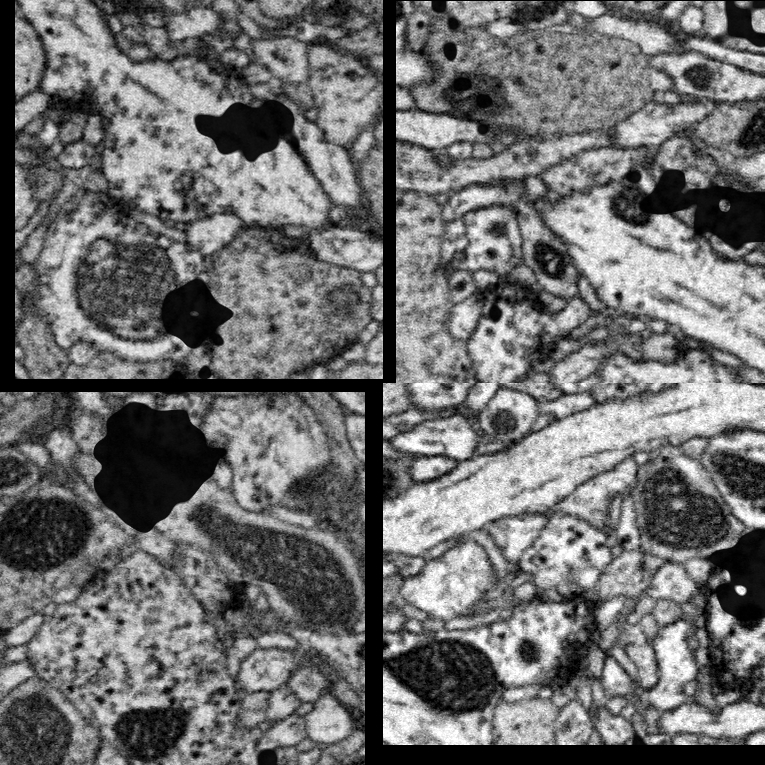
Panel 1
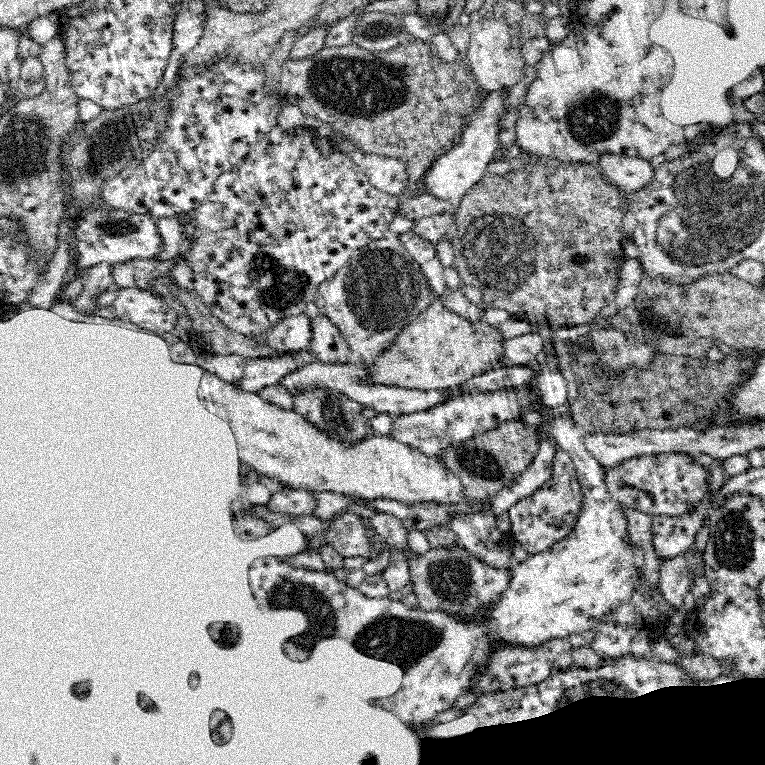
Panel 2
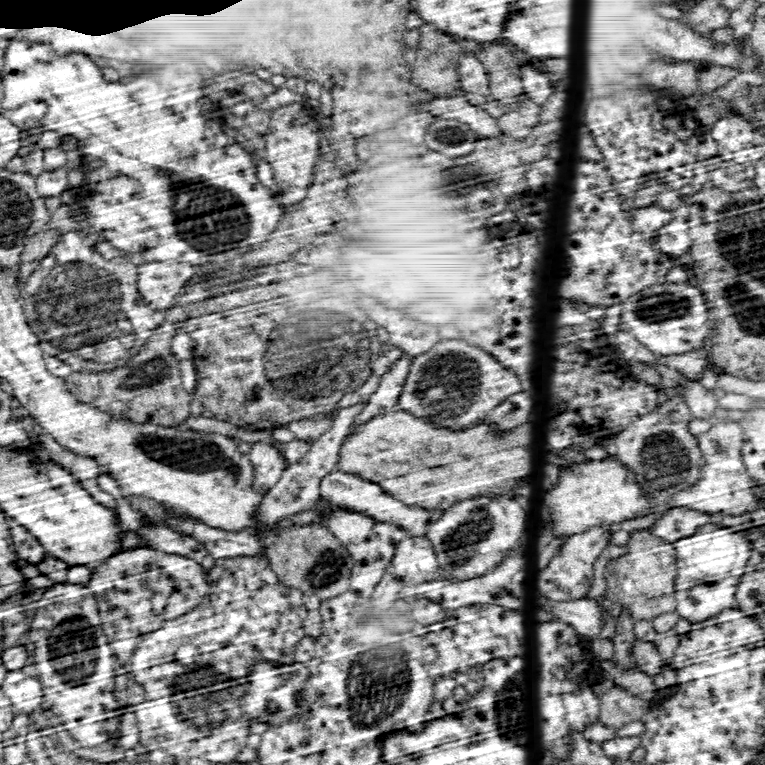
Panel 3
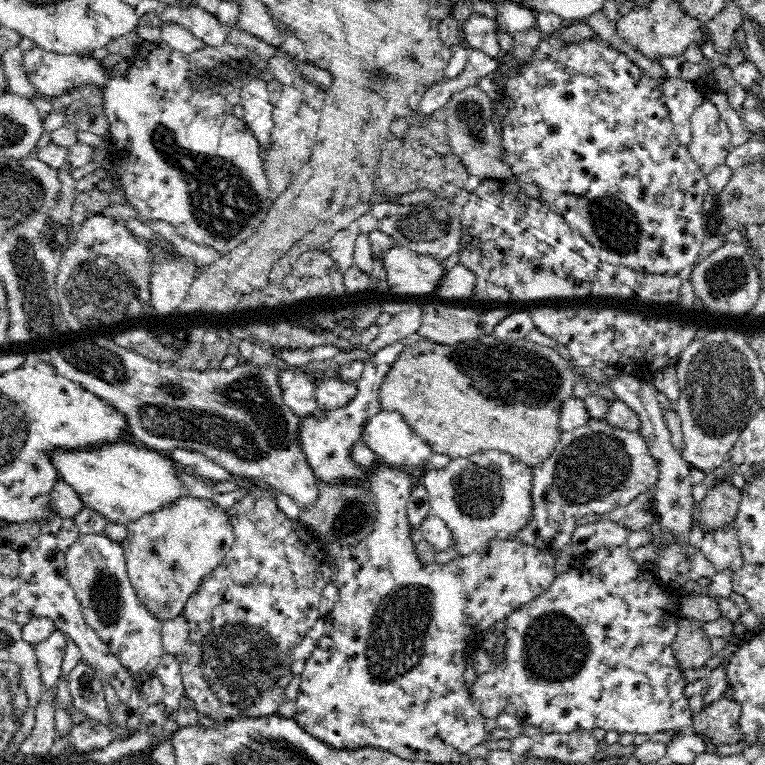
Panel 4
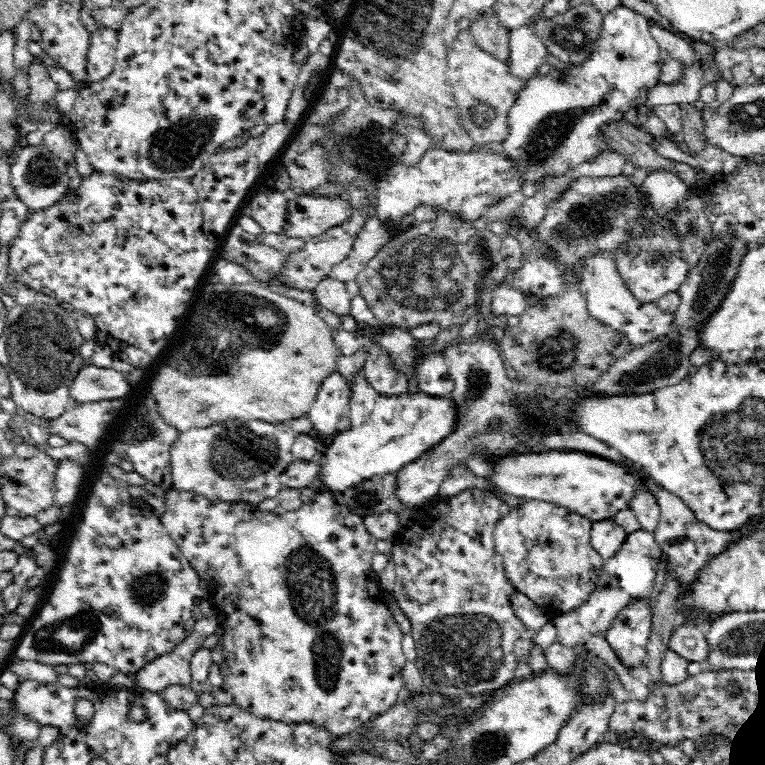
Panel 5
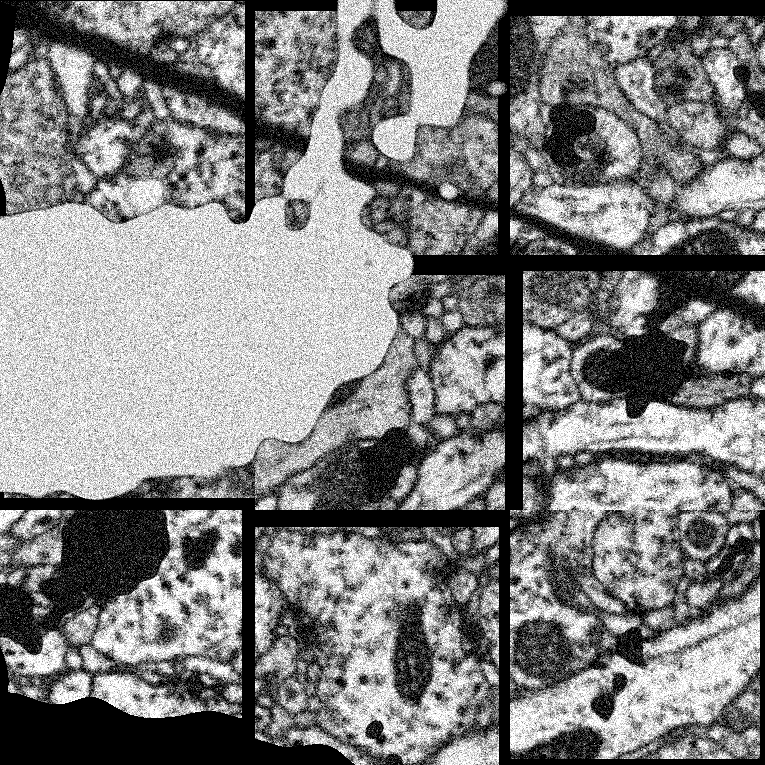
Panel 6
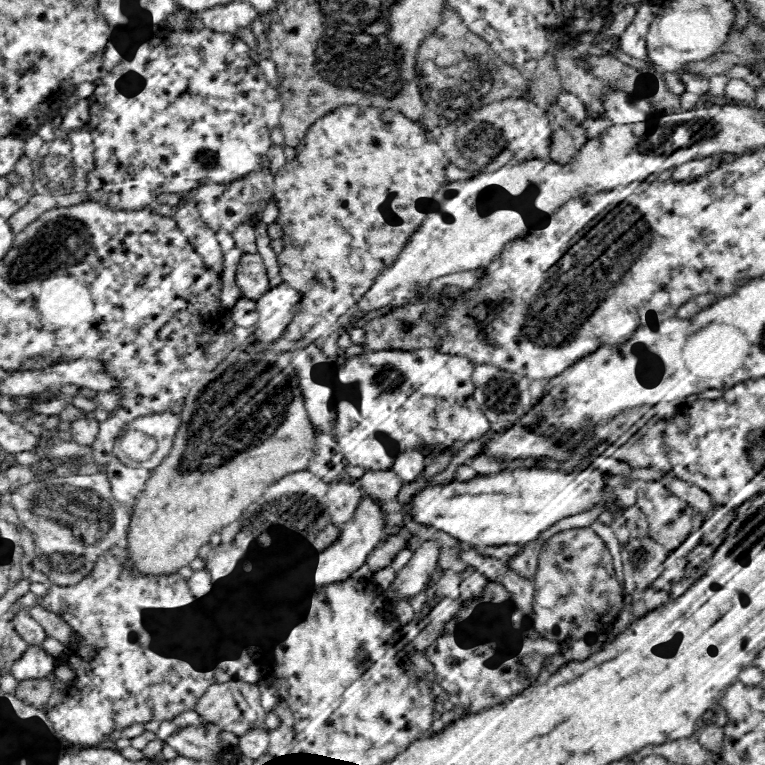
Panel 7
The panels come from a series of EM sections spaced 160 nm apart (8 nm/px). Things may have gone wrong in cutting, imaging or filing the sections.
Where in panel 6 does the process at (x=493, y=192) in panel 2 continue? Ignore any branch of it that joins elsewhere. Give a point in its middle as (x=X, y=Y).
(x=548, y=290)

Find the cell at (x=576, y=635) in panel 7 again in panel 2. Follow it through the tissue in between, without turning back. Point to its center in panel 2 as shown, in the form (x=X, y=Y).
(x=671, y=484)

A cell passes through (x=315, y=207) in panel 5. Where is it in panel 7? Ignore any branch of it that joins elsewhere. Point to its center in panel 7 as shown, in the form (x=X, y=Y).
(x=276, y=307)

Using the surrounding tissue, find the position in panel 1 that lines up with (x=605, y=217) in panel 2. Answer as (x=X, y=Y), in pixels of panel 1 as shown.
(x=229, y=279)

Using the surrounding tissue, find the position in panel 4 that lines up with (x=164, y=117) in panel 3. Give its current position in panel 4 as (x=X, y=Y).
(x=175, y=97)

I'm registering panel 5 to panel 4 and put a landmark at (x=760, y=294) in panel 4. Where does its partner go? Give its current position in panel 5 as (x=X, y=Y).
(x=17, y=192)

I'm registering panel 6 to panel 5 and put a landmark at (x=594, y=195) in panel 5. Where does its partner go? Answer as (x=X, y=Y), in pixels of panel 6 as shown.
(x=688, y=248)

